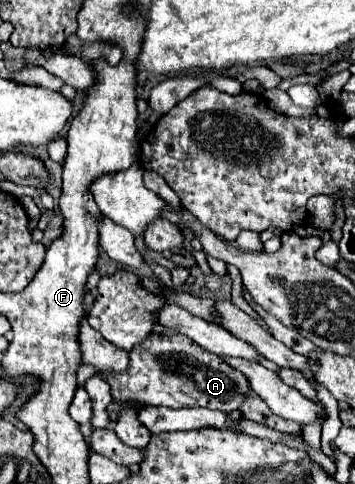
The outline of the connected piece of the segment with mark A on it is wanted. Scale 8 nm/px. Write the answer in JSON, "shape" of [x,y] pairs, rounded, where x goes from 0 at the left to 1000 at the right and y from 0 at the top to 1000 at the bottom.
{"shape":[[[423,690],[406,707],[383,711],[366,727],[366,756],[332,777],[293,777],[315,802],[315,818],[332,835],[389,835],[389,839],[473,839],[473,843],[597,843],[625,851],[670,847],[687,822],[704,814],[699,785],[687,773],[637,756],[631,744],[569,715],[541,707],[518,690]]]}

